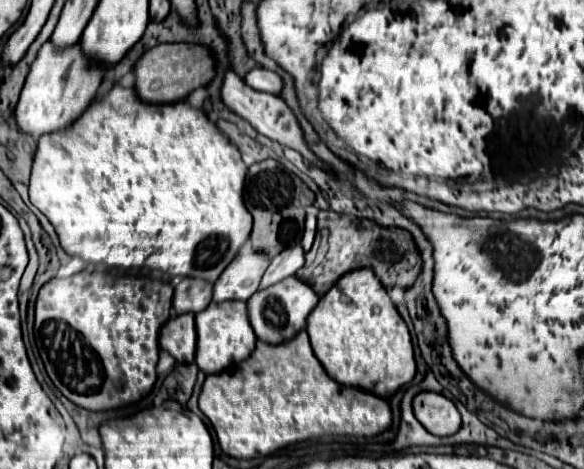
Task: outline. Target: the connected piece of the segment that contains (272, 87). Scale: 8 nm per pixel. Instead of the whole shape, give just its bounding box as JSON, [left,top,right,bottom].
[244,67,282,95]

